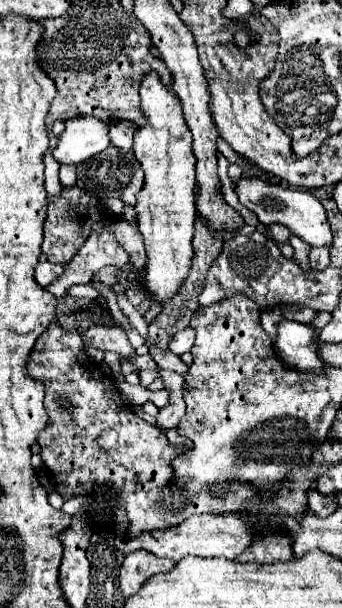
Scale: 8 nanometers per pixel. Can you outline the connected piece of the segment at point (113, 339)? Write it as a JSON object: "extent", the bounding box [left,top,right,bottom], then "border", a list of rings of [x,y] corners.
{"extent":[86,325,134,359],"border":[[[114,325],[114,327],[92,327],[86,333],[86,339],[88,339],[88,343],[92,347],[102,349],[102,351],[114,351],[122,359],[134,357],[134,349],[128,343],[126,331],[122,327],[118,327],[118,325]]]}

